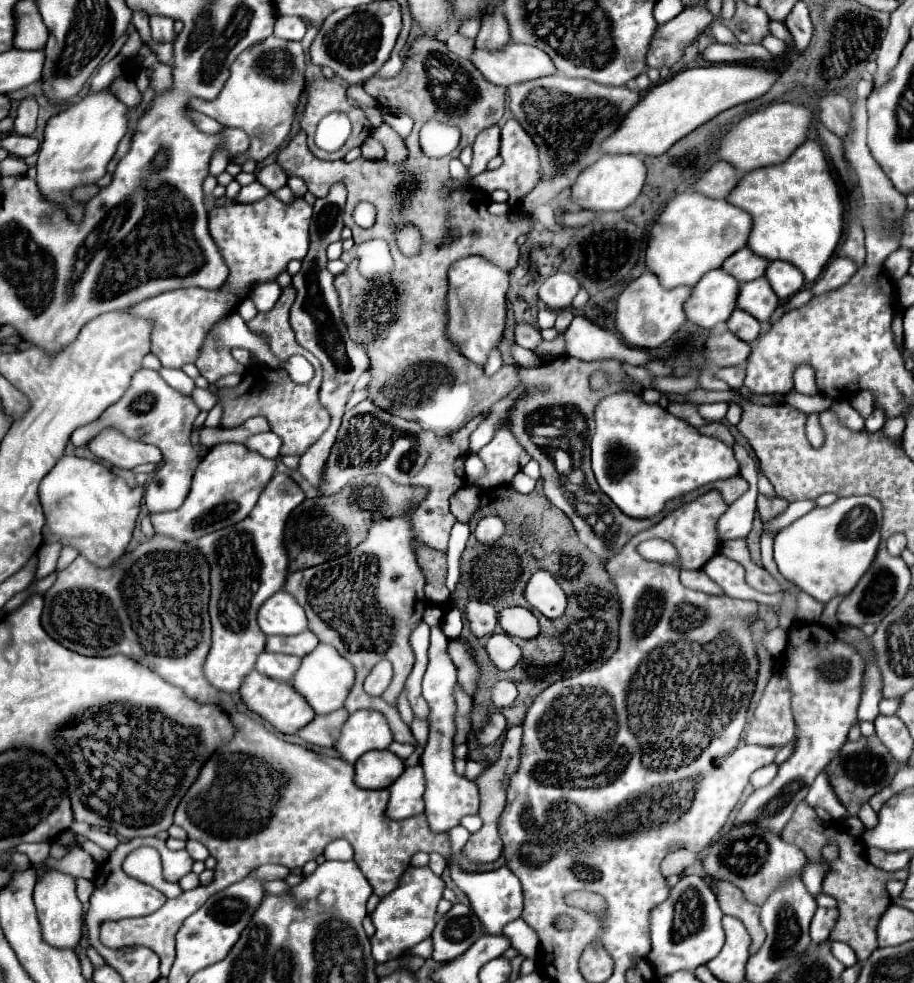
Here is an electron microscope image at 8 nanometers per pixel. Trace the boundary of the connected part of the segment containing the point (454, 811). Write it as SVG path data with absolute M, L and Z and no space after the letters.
M440 625L432 627L430 633L430 649L428 649L428 669L422 681L422 697L430 705L430 737L428 745L424 749L424 755L420 759L424 779L426 779L426 791L424 791L424 803L426 803L426 819L432 833L442 833L452 829L460 823L464 815L476 815L478 813L478 789L472 781L458 775L454 771L454 753L452 753L452 737L454 737L454 685L456 685L456 667L452 659L446 653L448 639L442 633Z

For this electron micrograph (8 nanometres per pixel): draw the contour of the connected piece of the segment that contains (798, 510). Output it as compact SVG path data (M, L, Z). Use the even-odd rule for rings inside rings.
M798 501L798 503L792 503L782 515L778 515L776 519L772 519L772 521L768 521L768 523L764 523L764 529L768 529L768 531L780 531L780 529L784 529L784 527L788 527L790 523L794 523L796 519L800 519L800 517L804 517L808 511L812 511L816 507L816 503L814 501Z

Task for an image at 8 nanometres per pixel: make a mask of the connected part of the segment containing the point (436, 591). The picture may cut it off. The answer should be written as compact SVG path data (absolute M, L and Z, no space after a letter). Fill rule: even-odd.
M422 549L418 555L418 565L426 577L426 597L436 605L448 601L448 587L446 587L446 553Z

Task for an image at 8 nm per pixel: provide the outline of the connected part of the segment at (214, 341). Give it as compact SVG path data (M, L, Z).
M234 311L234 313L226 315L224 319L220 319L220 323L216 323L216 325L208 331L208 335L206 335L206 339L204 339L204 347L202 347L202 351L200 351L198 359L196 359L196 367L198 367L200 375L204 375L210 383L216 383L216 381L218 381L220 377L224 377L224 375L242 373L242 365L236 363L236 361L232 359L232 353L230 353L234 347L242 347L242 349L254 353L256 359L258 359L260 363L268 365L268 367L280 367L280 361L272 355L268 343L264 343L260 337L256 337L256 335L246 327L246 323L242 321L242 317Z

